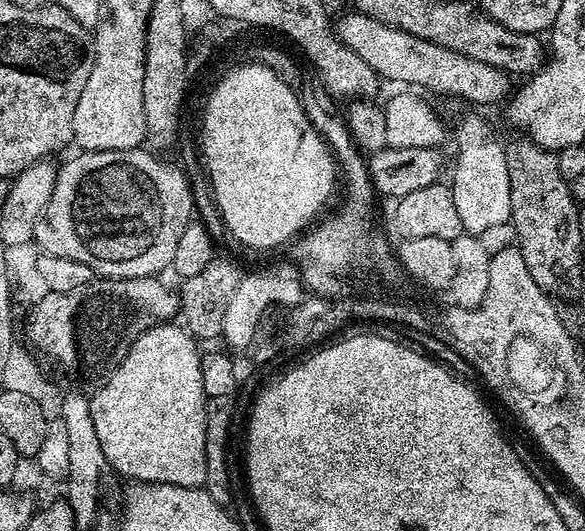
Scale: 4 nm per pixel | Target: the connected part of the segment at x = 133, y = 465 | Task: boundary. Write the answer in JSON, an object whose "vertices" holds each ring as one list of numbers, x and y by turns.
{"vertices":[[167,322,157,324,155,328,148,329,128,350,128,354,116,366,114,373,102,381,95,396,89,397,92,410,92,423,96,426,96,438,100,438,100,450,104,450,104,458,111,469,114,468,122,476,127,476,127,481,141,482,143,484,171,484,185,488,200,488,206,483,206,399,204,398,204,382,202,381,202,358,199,345,195,337,191,336,185,327,177,323]]}

